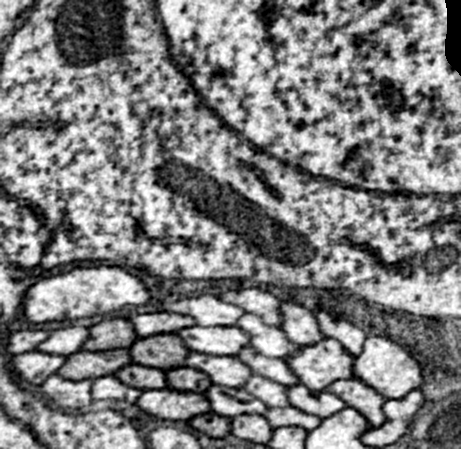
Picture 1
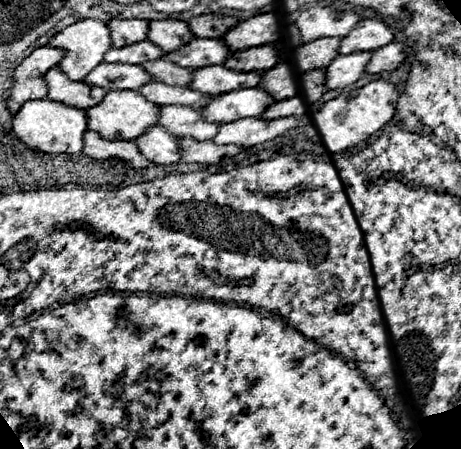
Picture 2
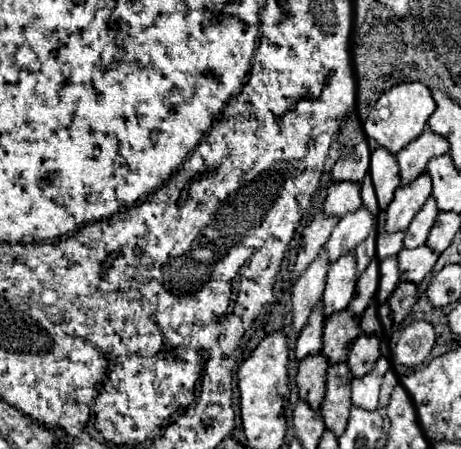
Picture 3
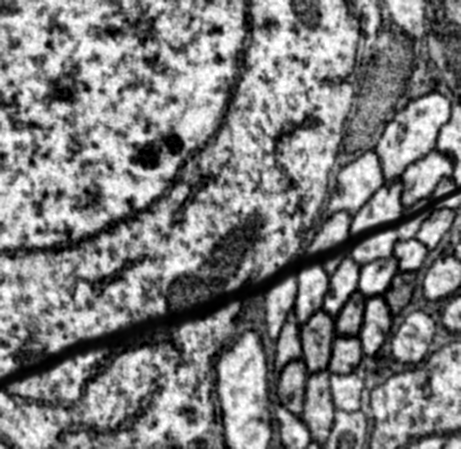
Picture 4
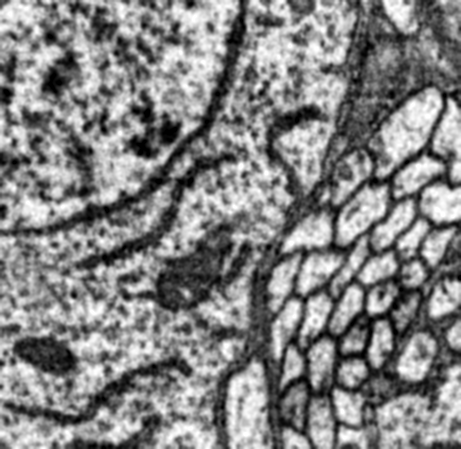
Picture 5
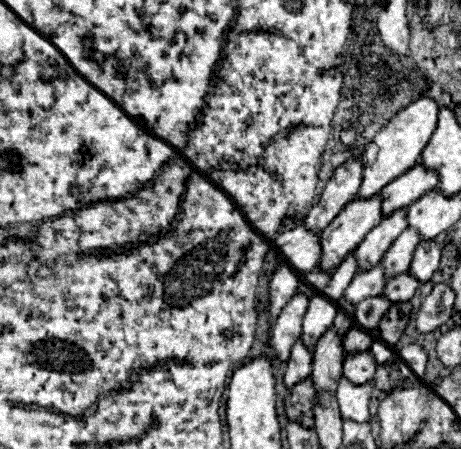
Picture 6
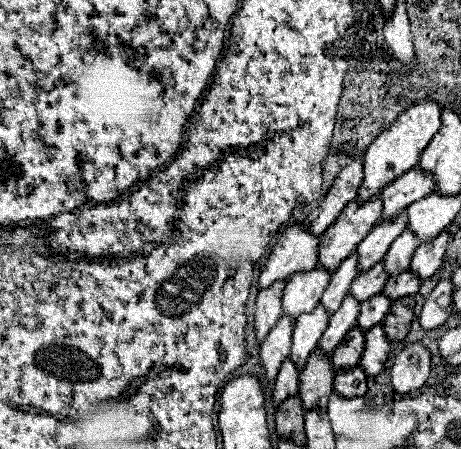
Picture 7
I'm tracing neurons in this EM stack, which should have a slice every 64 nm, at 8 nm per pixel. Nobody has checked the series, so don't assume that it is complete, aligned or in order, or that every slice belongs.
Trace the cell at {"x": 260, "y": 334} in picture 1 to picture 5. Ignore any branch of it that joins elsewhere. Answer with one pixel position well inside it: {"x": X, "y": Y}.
{"x": 316, "y": 272}

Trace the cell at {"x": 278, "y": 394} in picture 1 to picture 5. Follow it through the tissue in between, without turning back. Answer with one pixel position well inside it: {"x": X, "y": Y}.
{"x": 379, "y": 270}

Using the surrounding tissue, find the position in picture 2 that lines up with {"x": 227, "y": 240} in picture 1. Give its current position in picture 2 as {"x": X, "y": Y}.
{"x": 238, "y": 206}

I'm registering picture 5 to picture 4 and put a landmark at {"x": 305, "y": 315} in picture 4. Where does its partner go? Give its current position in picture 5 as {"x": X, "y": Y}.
{"x": 313, "y": 331}

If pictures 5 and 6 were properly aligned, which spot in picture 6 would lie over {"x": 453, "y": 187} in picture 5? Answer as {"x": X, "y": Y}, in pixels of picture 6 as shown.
{"x": 449, "y": 192}

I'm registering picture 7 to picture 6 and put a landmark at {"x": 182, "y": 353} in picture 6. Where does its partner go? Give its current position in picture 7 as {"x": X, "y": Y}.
{"x": 177, "y": 359}

